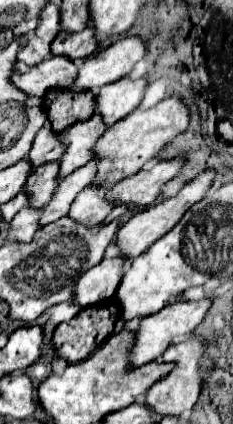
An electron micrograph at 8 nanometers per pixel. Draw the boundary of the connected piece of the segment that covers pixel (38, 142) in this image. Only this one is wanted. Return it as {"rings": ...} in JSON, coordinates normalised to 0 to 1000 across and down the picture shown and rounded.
{"rings":[[[193,290],[193,300],[176,300],[176,309],[142,333],[124,380],[142,384],[142,394],[167,394],[253,370],[262,370],[262,318],[227,318],[227,309],[210,309],[210,290]]]}

